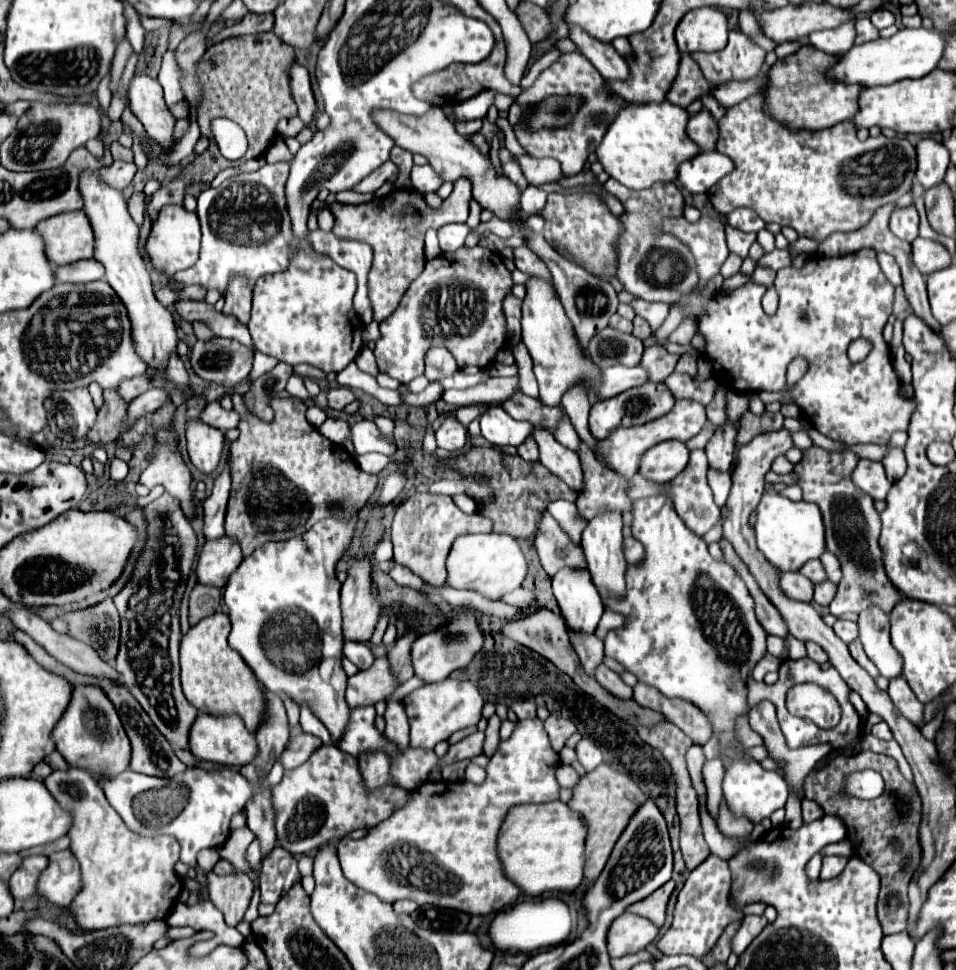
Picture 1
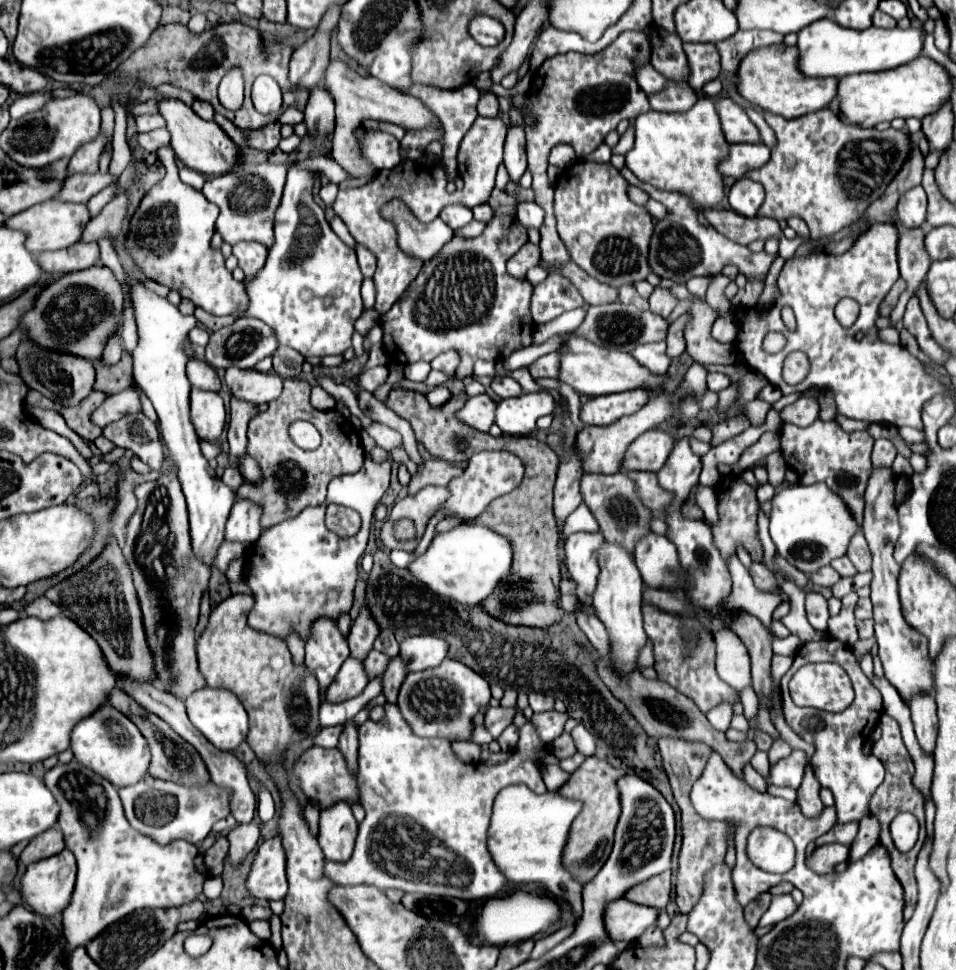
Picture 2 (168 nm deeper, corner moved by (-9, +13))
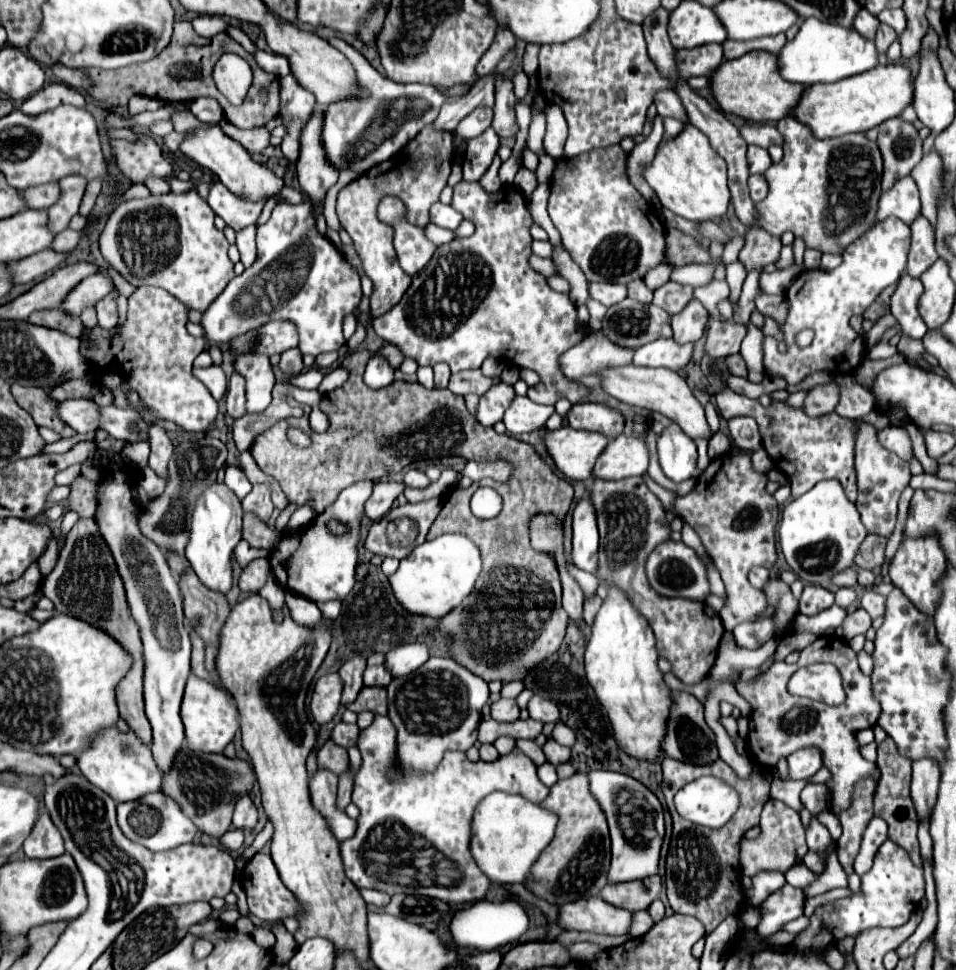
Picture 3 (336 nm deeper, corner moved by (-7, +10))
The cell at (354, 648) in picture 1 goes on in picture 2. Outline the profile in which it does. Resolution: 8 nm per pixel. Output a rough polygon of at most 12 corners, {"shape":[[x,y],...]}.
{"shape":[[372,650],[364,660],[368,680],[386,670],[390,656]]}

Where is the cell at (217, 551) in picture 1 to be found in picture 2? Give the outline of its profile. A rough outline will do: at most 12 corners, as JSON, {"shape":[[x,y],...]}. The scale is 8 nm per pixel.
{"shape":[[238,500],[226,540],[250,544],[260,532],[260,504]]}

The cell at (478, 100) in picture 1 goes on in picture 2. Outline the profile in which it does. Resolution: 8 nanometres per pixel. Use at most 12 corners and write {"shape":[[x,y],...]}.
{"shape":[[412,84],[400,90],[424,100],[444,124],[442,154],[456,158],[476,120],[478,90]]}

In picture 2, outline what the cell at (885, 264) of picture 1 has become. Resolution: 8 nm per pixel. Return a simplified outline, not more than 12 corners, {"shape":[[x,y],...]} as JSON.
{"shape":[[924,230],[902,232],[898,244],[906,296],[920,288],[930,268]]}

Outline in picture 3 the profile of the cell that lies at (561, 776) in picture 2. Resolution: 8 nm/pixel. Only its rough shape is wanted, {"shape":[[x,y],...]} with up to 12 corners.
{"shape":[[552,763],[538,767],[538,777],[546,787],[558,781]]}

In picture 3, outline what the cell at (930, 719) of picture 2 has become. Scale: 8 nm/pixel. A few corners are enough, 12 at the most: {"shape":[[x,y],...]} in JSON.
{"shape":[[938,761],[912,763],[912,801],[930,817],[938,791]]}

